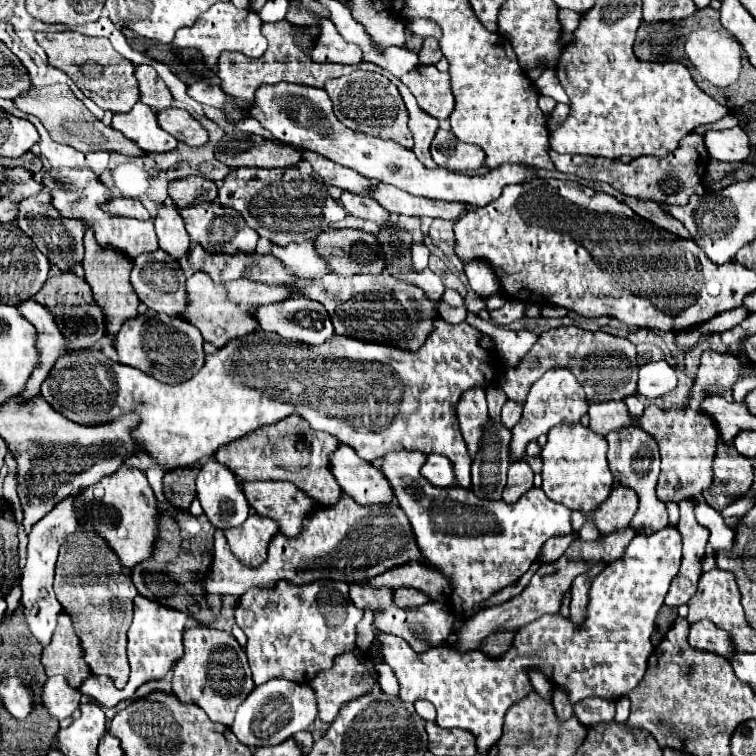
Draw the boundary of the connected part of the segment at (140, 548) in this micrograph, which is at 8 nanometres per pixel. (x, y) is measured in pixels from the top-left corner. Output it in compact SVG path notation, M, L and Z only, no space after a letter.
M121 465L121 469L117 469L113 475L105 475L95 485L81 489L73 497L73 511L77 517L77 525L105 539L123 567L131 569L153 553L157 535L157 501L153 489L147 483L147 477L139 469Z

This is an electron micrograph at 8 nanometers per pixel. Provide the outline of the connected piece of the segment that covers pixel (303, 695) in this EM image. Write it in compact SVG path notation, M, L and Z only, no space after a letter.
M271 679L263 685L257 685L253 693L239 705L235 721L231 725L233 733L243 745L249 747L263 747L263 745L277 745L297 731L305 731L317 719L317 695L313 693L311 685L297 685L285 679Z

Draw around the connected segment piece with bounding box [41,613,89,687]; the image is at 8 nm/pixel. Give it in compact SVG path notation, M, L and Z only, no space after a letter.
M61 613L57 621L51 643L41 653L41 663L47 677L63 675L69 683L73 683L73 687L79 687L89 677L89 667L81 659L79 639L73 631L71 619L65 613Z

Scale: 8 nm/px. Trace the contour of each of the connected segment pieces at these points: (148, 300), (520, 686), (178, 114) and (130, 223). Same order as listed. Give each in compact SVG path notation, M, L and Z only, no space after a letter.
M135 259L131 273L131 283L139 299L157 313L181 315L187 297L185 297L185 273L177 259L157 261L157 259Z
M663 527L661 531L657 531L653 535L633 537L633 541L627 545L625 551L627 553L621 559L613 561L605 571L601 571L593 579L591 591L589 591L587 615L585 615L585 621L581 623L581 627L577 627L571 617L563 617L561 613L553 613L553 615L547 613L545 617L525 625L525 629L517 629L509 651L505 651L505 655L499 655L499 657L491 657L483 651L461 653L446 645L437 647L437 649L429 649L423 655L417 655L413 649L409 649L409 643L405 639L393 637L391 633L377 633L377 637L373 639L373 643L369 645L367 651L355 647L353 653L369 669L375 685L379 687L377 663L375 663L375 655L371 653L377 649L381 653L383 663L393 669L393 673L399 681L399 697L403 701L407 701L407 703L415 703L417 699L431 701L437 709L437 725L443 725L445 729L459 727L459 729L473 733L477 739L477 753L485 755L489 751L489 747L495 745L497 739L501 737L501 725L503 725L505 711L513 703L527 697L529 691L533 691L533 685L529 679L531 671L543 673L553 685L561 687L573 705L585 697L605 697L605 699L615 701L617 697L627 695L641 681L649 657L654 651L651 636L653 629L655 629L655 615L657 615L659 607L663 605L663 599L669 591L671 579L679 571L681 535L677 533L675 527Z
M175 107L163 109L157 113L157 119L161 129L177 137L181 143L201 147L209 141L207 129L195 117L191 117L191 113L185 109L175 109Z
M61 169L55 179L45 177L43 183L47 189L51 189L53 207L63 217L83 219L83 223L95 231L95 239L99 245L103 245L103 247L111 245L113 249L127 253L131 259L135 259L141 253L151 253L151 251L159 249L157 235L153 229L153 221L139 221L139 219L109 215L109 213L101 211L99 205L109 201L111 195L109 195L109 189L89 169Z

